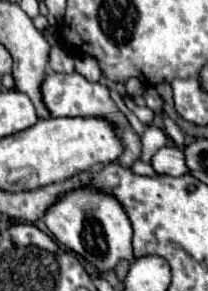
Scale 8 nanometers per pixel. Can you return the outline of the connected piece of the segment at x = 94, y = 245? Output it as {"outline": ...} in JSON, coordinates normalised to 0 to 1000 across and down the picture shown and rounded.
{"outline":[[[375,649],[317,663],[269,704],[221,725],[212,766],[279,835],[404,883],[471,938],[548,931],[587,890],[644,904],[635,773],[587,704],[538,670],[500,670],[442,649]]]}

